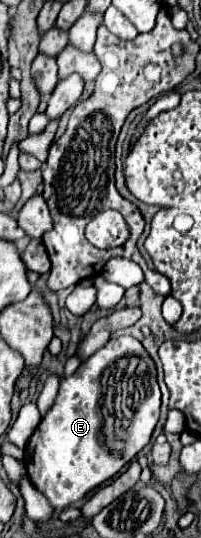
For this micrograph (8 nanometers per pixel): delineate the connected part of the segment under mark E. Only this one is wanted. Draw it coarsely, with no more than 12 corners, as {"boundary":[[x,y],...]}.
{"boundary":[[114,337],[60,381],[26,445],[54,509],[82,501],[160,417],[156,365]]}

